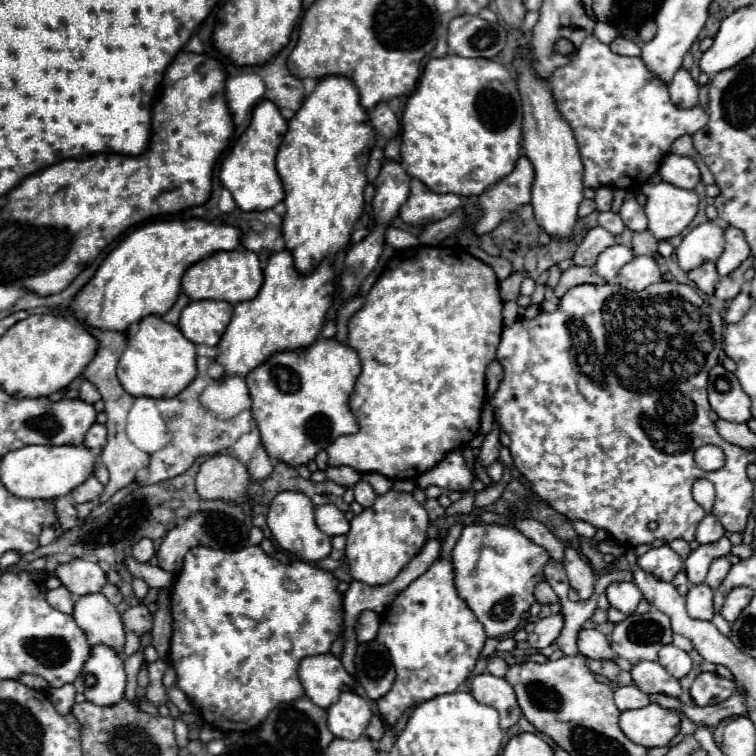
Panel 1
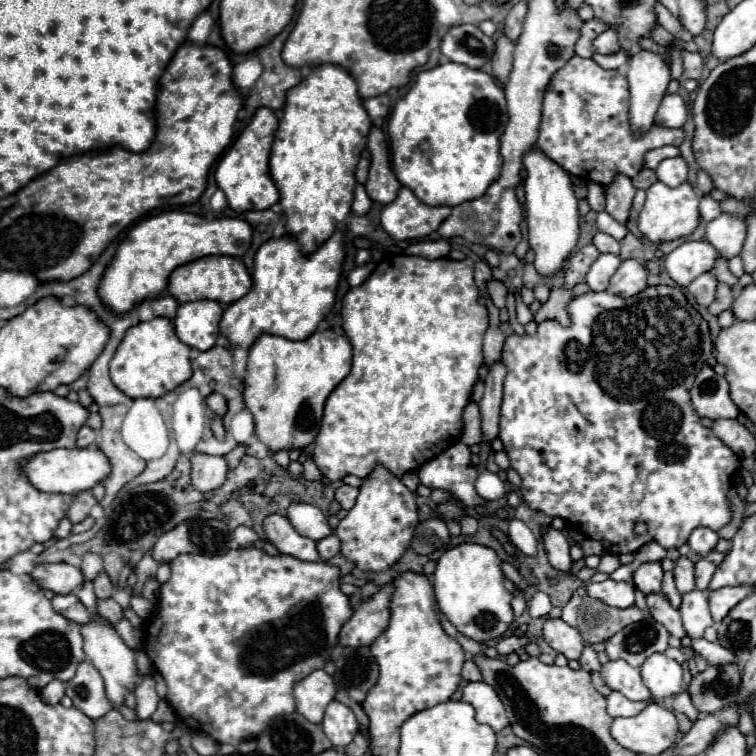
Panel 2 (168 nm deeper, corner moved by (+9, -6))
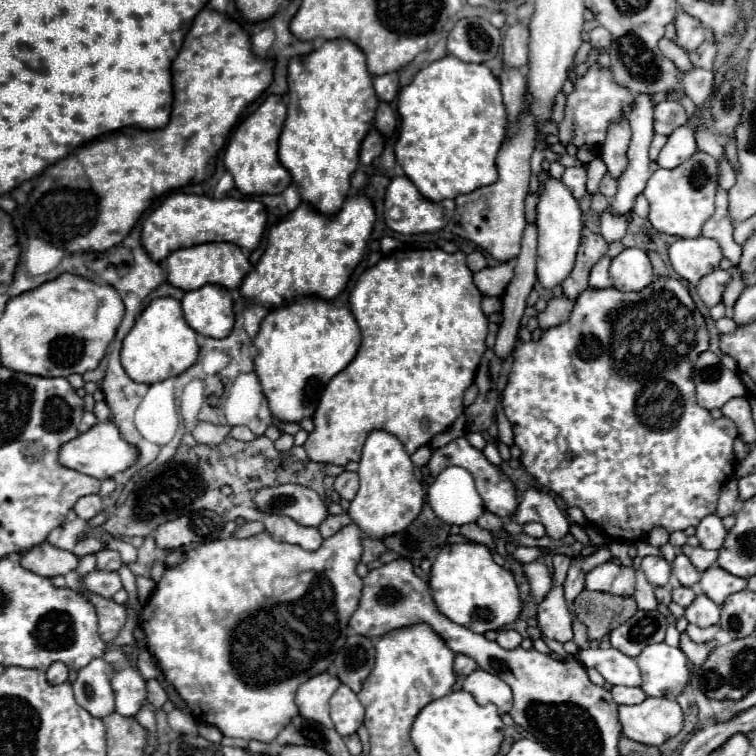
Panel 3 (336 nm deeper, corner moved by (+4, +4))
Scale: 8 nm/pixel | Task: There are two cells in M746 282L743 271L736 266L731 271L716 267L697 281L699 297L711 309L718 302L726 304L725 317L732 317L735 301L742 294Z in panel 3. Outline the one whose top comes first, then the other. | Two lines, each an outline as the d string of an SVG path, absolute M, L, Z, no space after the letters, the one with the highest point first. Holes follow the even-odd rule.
M735 266L731 269L730 276L730 282L725 287L724 294L722 294L722 301L726 304L725 317L732 317L735 301L737 301L746 287L742 270Z
M716 267L697 281L696 288L699 297L709 309L717 305L718 302L722 302L722 294L724 294L730 279L730 271Z

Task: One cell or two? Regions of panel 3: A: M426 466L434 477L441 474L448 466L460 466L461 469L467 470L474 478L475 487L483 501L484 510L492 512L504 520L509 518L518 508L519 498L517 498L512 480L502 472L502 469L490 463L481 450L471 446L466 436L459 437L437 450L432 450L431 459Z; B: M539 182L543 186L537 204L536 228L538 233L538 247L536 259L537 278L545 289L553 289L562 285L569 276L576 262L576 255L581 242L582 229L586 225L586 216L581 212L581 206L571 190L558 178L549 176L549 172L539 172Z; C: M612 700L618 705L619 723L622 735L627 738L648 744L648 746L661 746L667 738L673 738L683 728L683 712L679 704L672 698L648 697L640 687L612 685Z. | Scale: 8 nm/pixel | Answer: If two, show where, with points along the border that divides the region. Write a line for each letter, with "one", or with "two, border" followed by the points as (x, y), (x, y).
A: one
B: one
C: two, border (647, 698), (636, 704), (618, 705)

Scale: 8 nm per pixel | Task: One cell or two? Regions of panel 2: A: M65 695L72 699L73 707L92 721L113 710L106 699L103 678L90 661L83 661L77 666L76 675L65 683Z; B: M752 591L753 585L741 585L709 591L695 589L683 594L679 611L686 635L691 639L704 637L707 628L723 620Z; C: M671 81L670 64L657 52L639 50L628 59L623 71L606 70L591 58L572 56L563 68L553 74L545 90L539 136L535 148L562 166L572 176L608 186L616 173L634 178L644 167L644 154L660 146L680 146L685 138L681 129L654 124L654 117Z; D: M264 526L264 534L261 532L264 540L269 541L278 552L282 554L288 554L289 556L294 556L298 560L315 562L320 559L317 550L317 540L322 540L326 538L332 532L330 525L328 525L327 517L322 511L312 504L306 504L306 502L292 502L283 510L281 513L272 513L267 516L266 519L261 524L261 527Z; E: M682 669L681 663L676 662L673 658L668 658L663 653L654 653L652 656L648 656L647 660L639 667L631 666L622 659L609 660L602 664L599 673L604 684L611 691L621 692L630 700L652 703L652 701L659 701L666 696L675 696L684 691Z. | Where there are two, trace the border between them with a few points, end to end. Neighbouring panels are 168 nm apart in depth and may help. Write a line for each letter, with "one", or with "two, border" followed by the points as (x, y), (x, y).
A: one
B: two, border (707, 591), (709, 614), (715, 624)
C: two, border (623, 71), (629, 91), (627, 117), (631, 131), (636, 136), (639, 135), (653, 123)
D: two, border (282, 513), (301, 535), (316, 541)
E: two, border (639, 667), (641, 679), (653, 700)

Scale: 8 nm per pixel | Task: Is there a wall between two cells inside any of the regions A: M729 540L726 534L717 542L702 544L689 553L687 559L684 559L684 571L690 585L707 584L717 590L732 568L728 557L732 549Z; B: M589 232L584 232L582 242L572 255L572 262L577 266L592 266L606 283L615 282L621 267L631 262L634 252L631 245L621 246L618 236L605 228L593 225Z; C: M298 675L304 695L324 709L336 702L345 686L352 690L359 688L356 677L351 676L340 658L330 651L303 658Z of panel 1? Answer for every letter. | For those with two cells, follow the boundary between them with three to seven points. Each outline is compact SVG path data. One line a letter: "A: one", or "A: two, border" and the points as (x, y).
A: two, border (727, 557), (724, 555), (717, 557), (710, 564), (704, 583)
B: two, border (617, 242), (609, 245), (596, 258), (594, 266)
C: one

